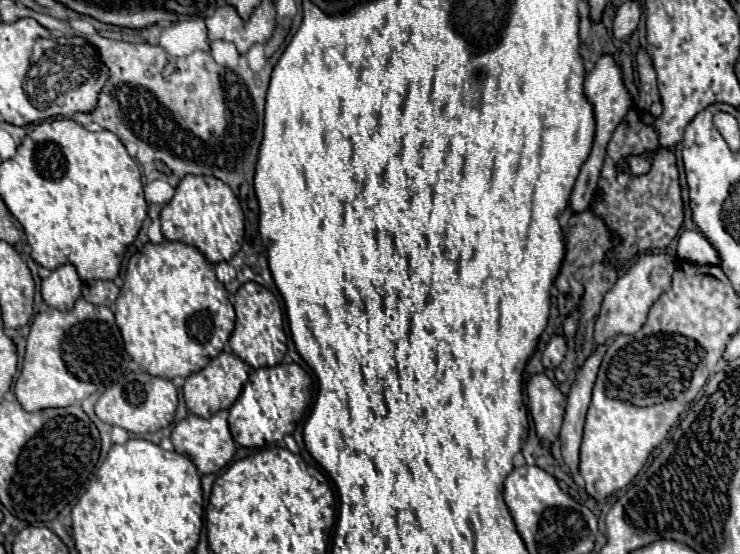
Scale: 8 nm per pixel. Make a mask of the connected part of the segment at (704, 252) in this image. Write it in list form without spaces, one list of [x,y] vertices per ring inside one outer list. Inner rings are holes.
[[[683,232],[677,242],[677,256],[695,264],[721,264],[715,248],[707,242],[707,238],[701,232]]]

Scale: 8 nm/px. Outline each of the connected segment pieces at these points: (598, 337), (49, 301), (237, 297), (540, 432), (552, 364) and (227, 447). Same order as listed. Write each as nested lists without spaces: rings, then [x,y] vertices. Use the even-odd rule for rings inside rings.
[[[645,254],[617,278],[615,286],[603,300],[601,314],[595,324],[595,344],[607,344],[617,334],[635,334],[647,320],[647,312],[655,300],[671,288],[671,274],[677,268],[677,258],[669,254]]]
[[[63,264],[41,282],[41,296],[47,306],[57,310],[71,310],[81,296],[81,280],[73,264]]]
[[[247,282],[239,286],[233,294],[233,308],[235,308],[235,328],[229,338],[229,346],[233,354],[237,354],[243,362],[253,368],[261,366],[275,366],[283,360],[287,346],[285,346],[285,332],[283,332],[283,312],[279,300],[261,284]]]
[[[535,374],[529,380],[527,396],[529,396],[529,412],[533,416],[539,442],[541,446],[549,448],[557,440],[561,430],[565,398],[561,390],[545,374]]]
[[[553,336],[547,344],[547,348],[543,350],[543,366],[547,370],[555,370],[561,364],[561,360],[565,358],[565,352],[567,352],[565,340],[561,336]]]
[[[219,410],[211,418],[199,418],[199,416],[189,414],[181,422],[177,422],[171,432],[171,442],[173,442],[175,452],[189,456],[201,474],[219,472],[235,456],[235,442],[231,438],[229,426],[227,426],[227,416],[229,416],[227,410]]]

